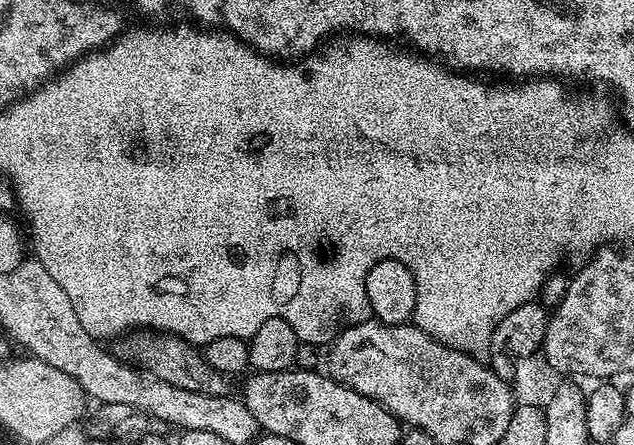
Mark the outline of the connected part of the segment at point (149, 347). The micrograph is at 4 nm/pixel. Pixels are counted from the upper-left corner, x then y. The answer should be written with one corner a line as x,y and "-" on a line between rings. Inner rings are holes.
131,332
120,337
115,344
113,350
116,355
132,354
150,373
147,374
154,381
205,396
226,397
230,393
228,384
230,381
225,379
224,375
217,373
215,369
206,366
202,353
182,339
157,332

